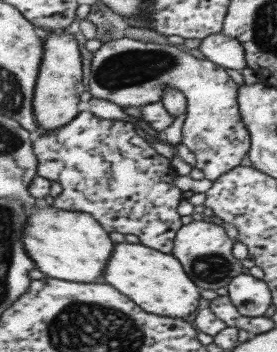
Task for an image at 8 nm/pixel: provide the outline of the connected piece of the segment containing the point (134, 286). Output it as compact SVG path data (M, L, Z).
M113 243L110 262L106 262L104 282L136 302L144 312L163 317L184 318L196 310L200 288L184 274L181 264L171 255L140 243Z

